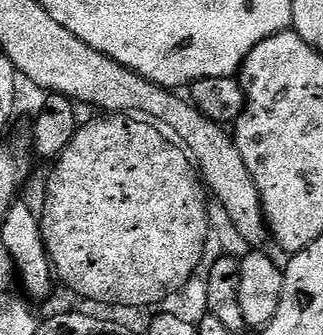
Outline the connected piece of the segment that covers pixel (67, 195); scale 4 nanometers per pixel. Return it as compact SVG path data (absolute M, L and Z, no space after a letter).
M104 114L95 118L89 125L77 128L70 146L56 157L51 165L52 177L48 180L48 193L44 196L44 212L40 216L40 229L44 235L44 245L52 260L52 267L59 283L97 302L117 303L120 306L136 306L145 310L151 304L160 306L168 295L178 291L192 276L197 275L200 259L204 256L204 243L209 243L207 208L209 197L200 179L200 174L187 152L173 142L155 123L144 118L133 118L128 114Z

